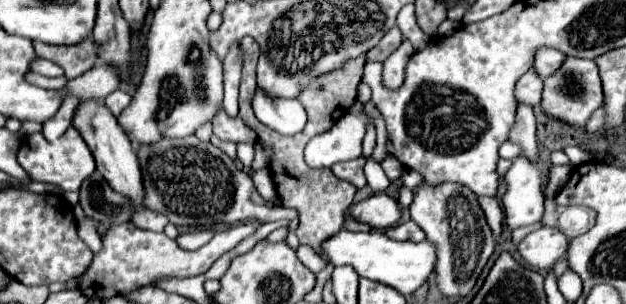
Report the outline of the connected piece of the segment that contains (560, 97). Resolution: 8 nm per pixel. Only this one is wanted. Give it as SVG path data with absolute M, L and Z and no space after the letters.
M567 58L565 64L549 78L545 78L545 90L543 90L543 110L545 114L563 120L573 126L583 126L591 114L603 106L603 88L599 80L599 70L593 60L581 60L581 58Z

